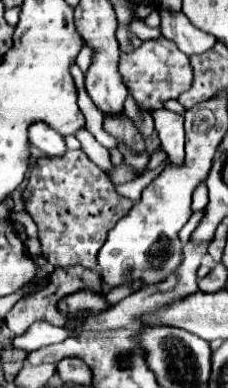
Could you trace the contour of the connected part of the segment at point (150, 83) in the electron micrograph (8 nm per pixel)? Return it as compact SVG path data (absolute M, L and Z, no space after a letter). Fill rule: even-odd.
M160 37L142 41L138 49L132 49L130 53L120 53L120 75L122 81L130 93L130 97L136 101L136 105L144 113L154 113L164 107L168 99L178 99L180 93L188 91L192 87L192 67L190 59L172 45L172 41Z

